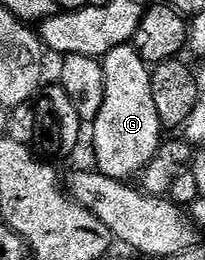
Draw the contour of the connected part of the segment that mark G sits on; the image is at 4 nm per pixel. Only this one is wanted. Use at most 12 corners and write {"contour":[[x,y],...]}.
{"contour":[[131,44],[102,58],[95,167],[139,177],[162,143],[152,68]]}

